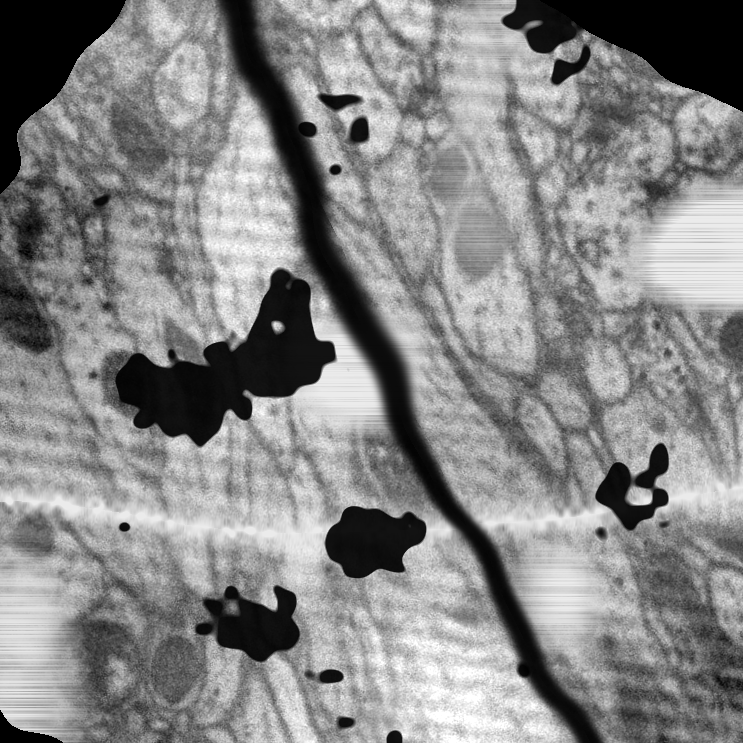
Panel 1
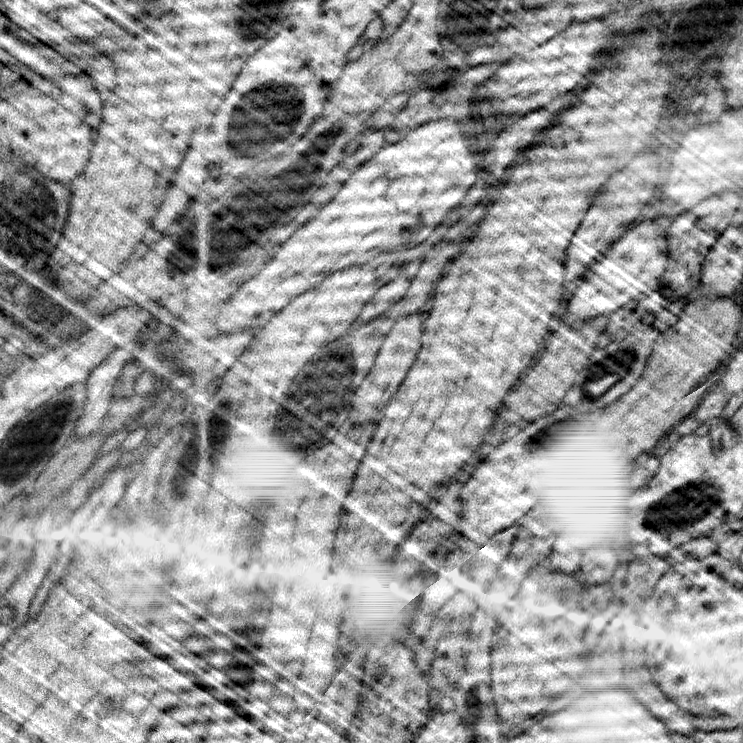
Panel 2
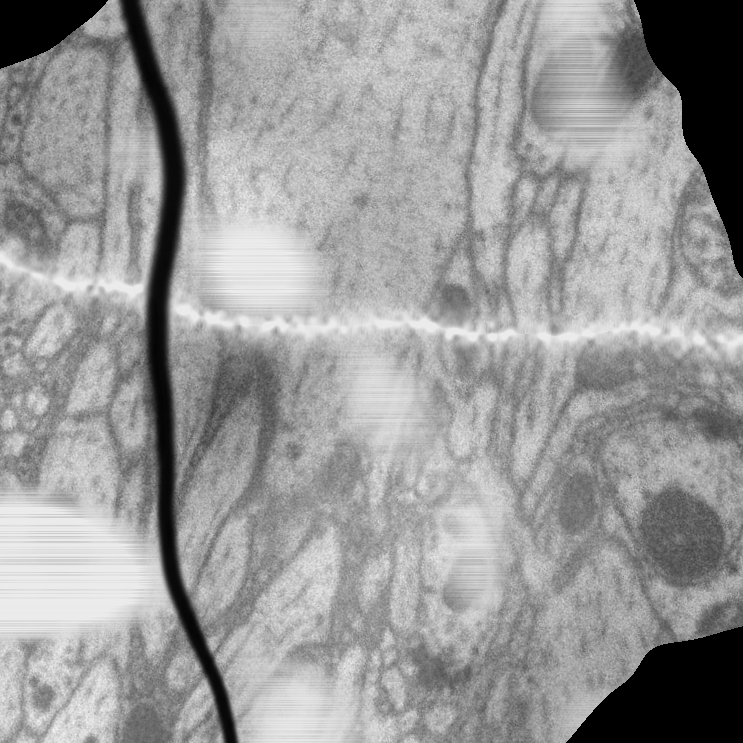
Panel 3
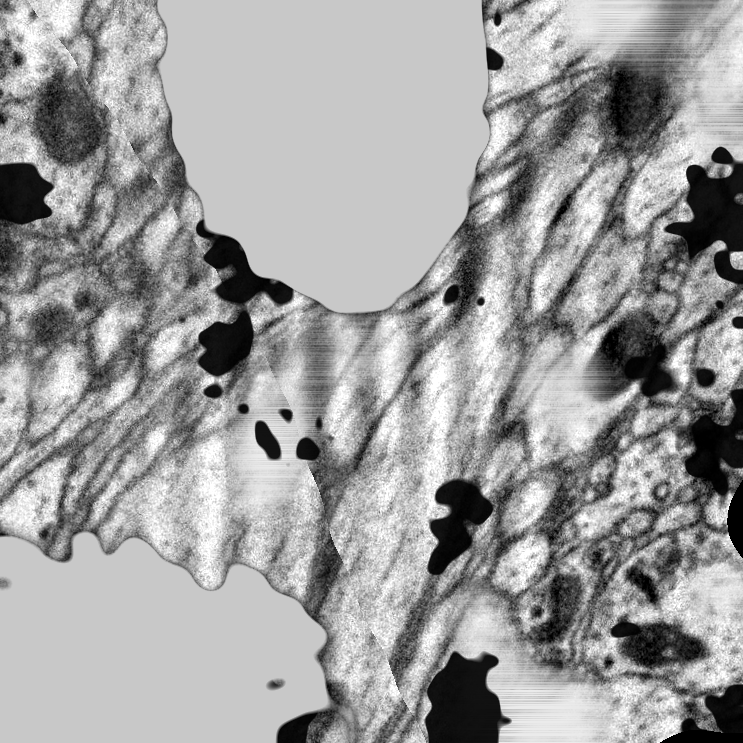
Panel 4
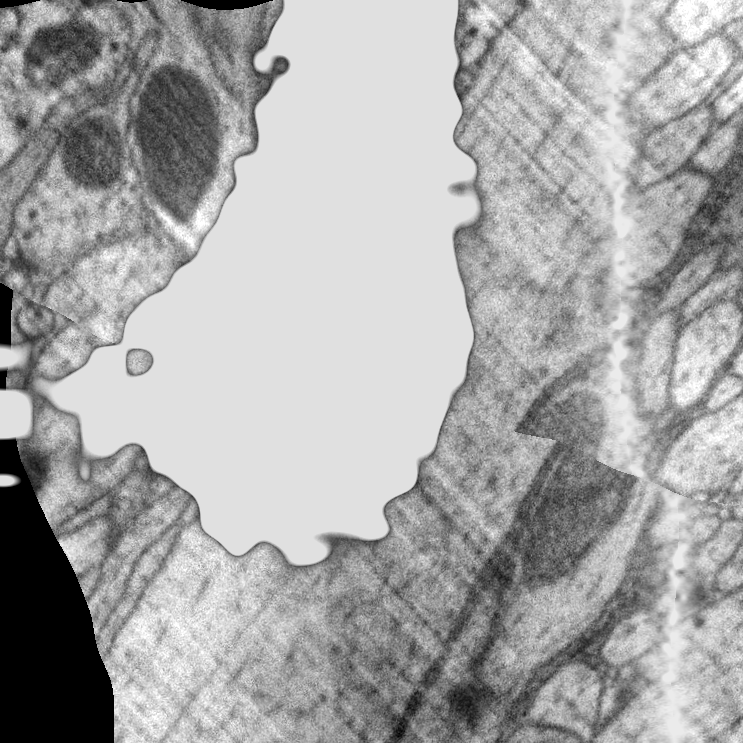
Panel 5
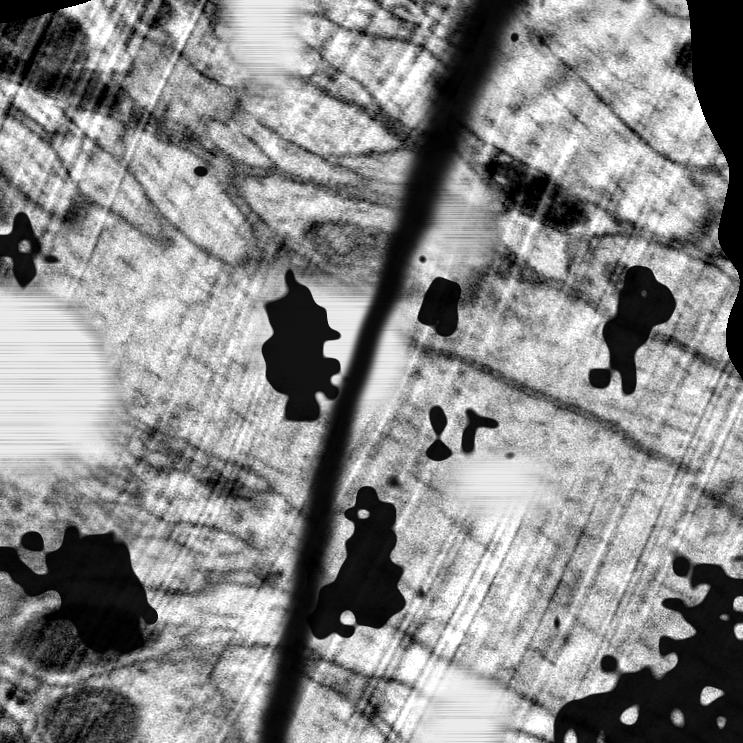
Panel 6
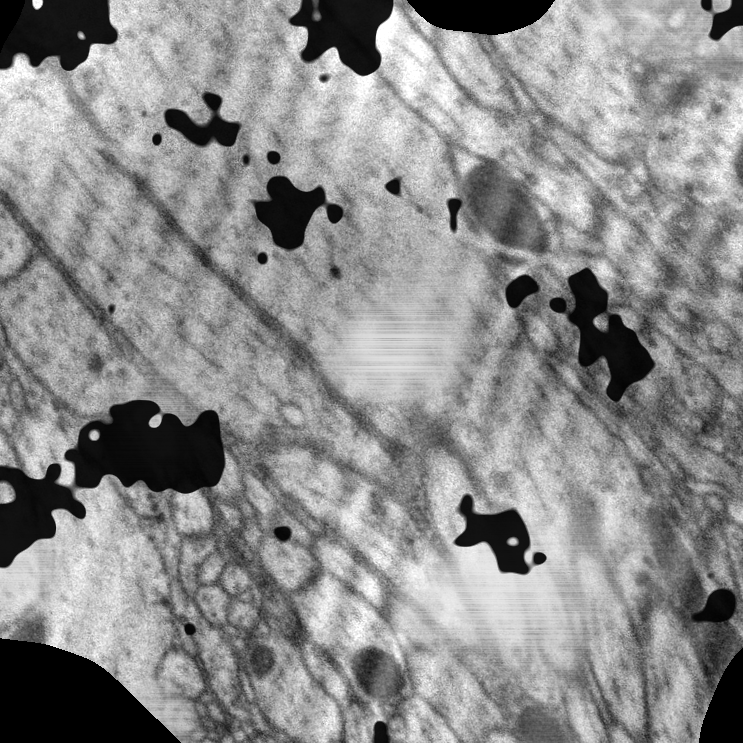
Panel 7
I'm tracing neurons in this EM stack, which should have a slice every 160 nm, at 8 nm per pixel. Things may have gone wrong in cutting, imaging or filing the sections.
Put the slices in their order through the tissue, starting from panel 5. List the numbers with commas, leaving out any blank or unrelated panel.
5, 6, 7, 3, 4, 1, 2

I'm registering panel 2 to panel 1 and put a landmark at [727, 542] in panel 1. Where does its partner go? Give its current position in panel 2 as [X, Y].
[472, 727]

